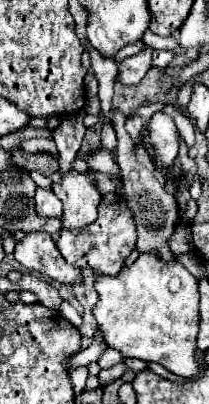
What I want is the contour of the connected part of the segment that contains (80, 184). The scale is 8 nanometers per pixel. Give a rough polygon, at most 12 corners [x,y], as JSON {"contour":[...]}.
{"contour":[[90,171],[68,173],[52,191],[64,203],[62,229],[96,221],[102,195]]}

